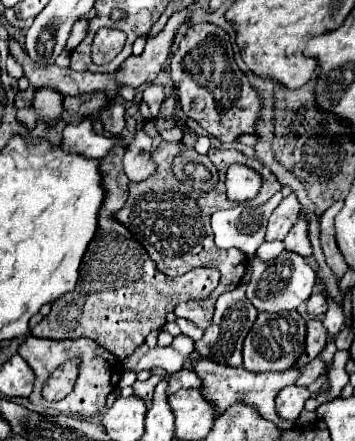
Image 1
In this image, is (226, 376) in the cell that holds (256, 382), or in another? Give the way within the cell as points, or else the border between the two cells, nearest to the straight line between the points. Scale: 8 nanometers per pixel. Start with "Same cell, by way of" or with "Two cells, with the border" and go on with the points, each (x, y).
Same cell, by way of (243, 384)

